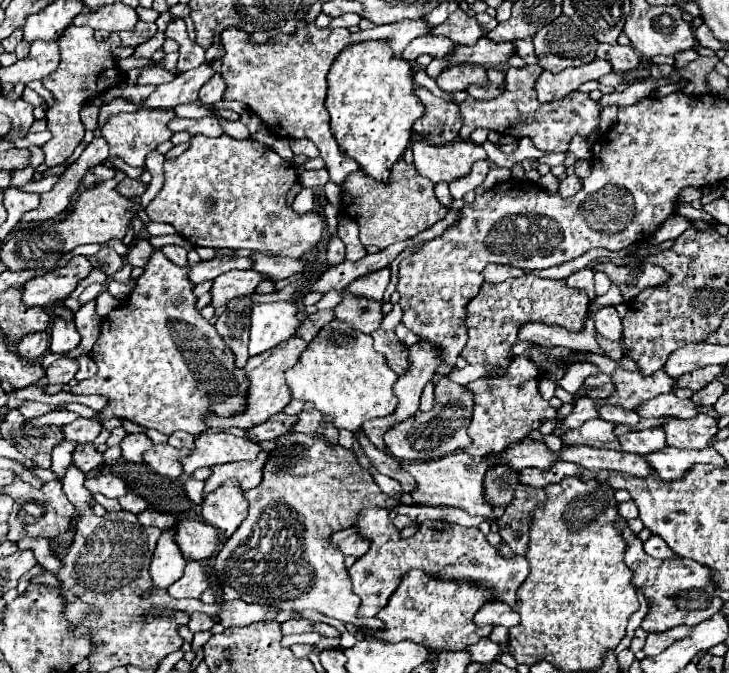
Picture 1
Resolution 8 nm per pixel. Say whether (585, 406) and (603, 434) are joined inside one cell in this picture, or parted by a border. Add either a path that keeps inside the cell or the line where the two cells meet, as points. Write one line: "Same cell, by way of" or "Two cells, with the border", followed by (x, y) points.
Two cells, with the border (560, 436), (565, 431), (567, 431), (568, 428), (580, 427), (589, 419), (594, 419), (598, 416)

